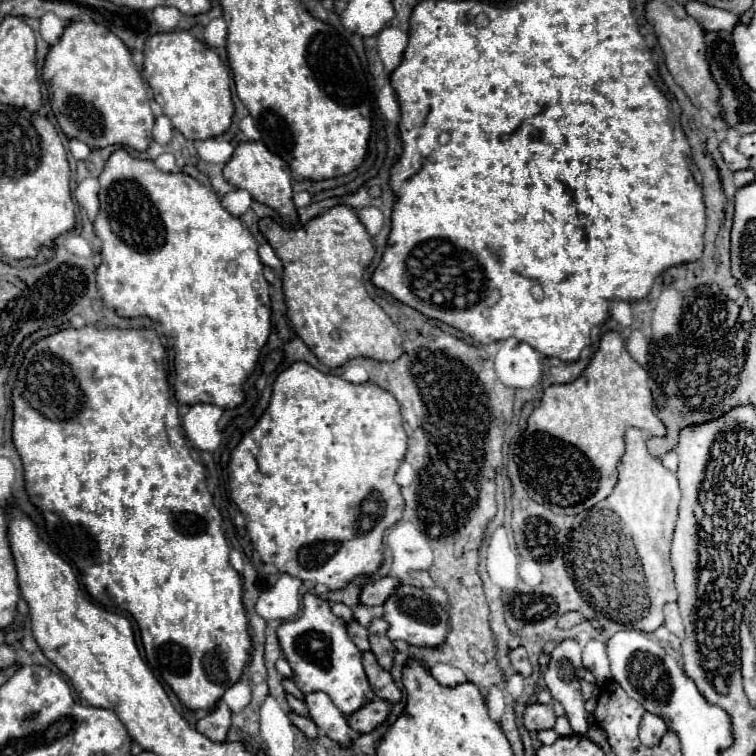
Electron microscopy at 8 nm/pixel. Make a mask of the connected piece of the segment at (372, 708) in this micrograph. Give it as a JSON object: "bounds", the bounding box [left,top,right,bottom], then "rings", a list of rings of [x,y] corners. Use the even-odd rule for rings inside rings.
{"bounds":[347,697,389,733],"rings":[[[375,697],[365,707],[357,709],[355,713],[351,713],[347,723],[355,733],[369,733],[377,725],[381,725],[387,719],[387,715],[389,715],[389,703]]]}

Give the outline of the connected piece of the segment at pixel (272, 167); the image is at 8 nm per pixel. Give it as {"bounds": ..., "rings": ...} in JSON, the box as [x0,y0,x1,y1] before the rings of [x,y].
{"bounds":[223,141,297,225],"rings":[[[241,141],[235,147],[233,157],[225,163],[223,175],[231,185],[243,187],[245,191],[249,191],[249,195],[255,201],[265,203],[267,207],[275,209],[283,217],[285,223],[289,223],[289,225],[297,223],[297,211],[293,205],[293,189],[291,189],[291,171],[279,155],[271,153],[263,145],[263,141]]]}

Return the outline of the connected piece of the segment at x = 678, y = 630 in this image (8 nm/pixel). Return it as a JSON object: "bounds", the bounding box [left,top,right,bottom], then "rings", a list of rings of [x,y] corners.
{"bounds":[665,603,685,637],"rings":[[[667,603],[665,607],[665,627],[675,633],[677,637],[683,637],[685,635],[685,627],[683,627],[683,621],[681,621],[681,615],[679,615],[679,609],[677,609],[677,603]]]}

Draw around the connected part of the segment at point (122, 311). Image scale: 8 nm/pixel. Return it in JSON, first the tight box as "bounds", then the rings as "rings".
{"bounds":[95,149,271,409],"rings":[[[117,149],[111,153],[107,159],[101,175],[99,175],[99,213],[95,217],[95,235],[101,241],[101,265],[97,267],[97,291],[105,307],[117,311],[121,317],[151,317],[161,323],[163,331],[173,339],[173,347],[177,353],[175,359],[175,397],[179,403],[215,403],[221,409],[237,407],[243,403],[245,393],[243,393],[243,383],[251,375],[255,361],[259,357],[261,347],[265,345],[271,329],[271,303],[269,303],[269,283],[263,277],[263,263],[257,255],[257,241],[249,233],[247,227],[241,225],[237,217],[233,217],[229,211],[225,211],[217,199],[217,195],[201,185],[197,179],[189,177],[187,173],[163,173],[161,169],[155,167],[151,159],[137,159],[129,155],[125,149]]]}

